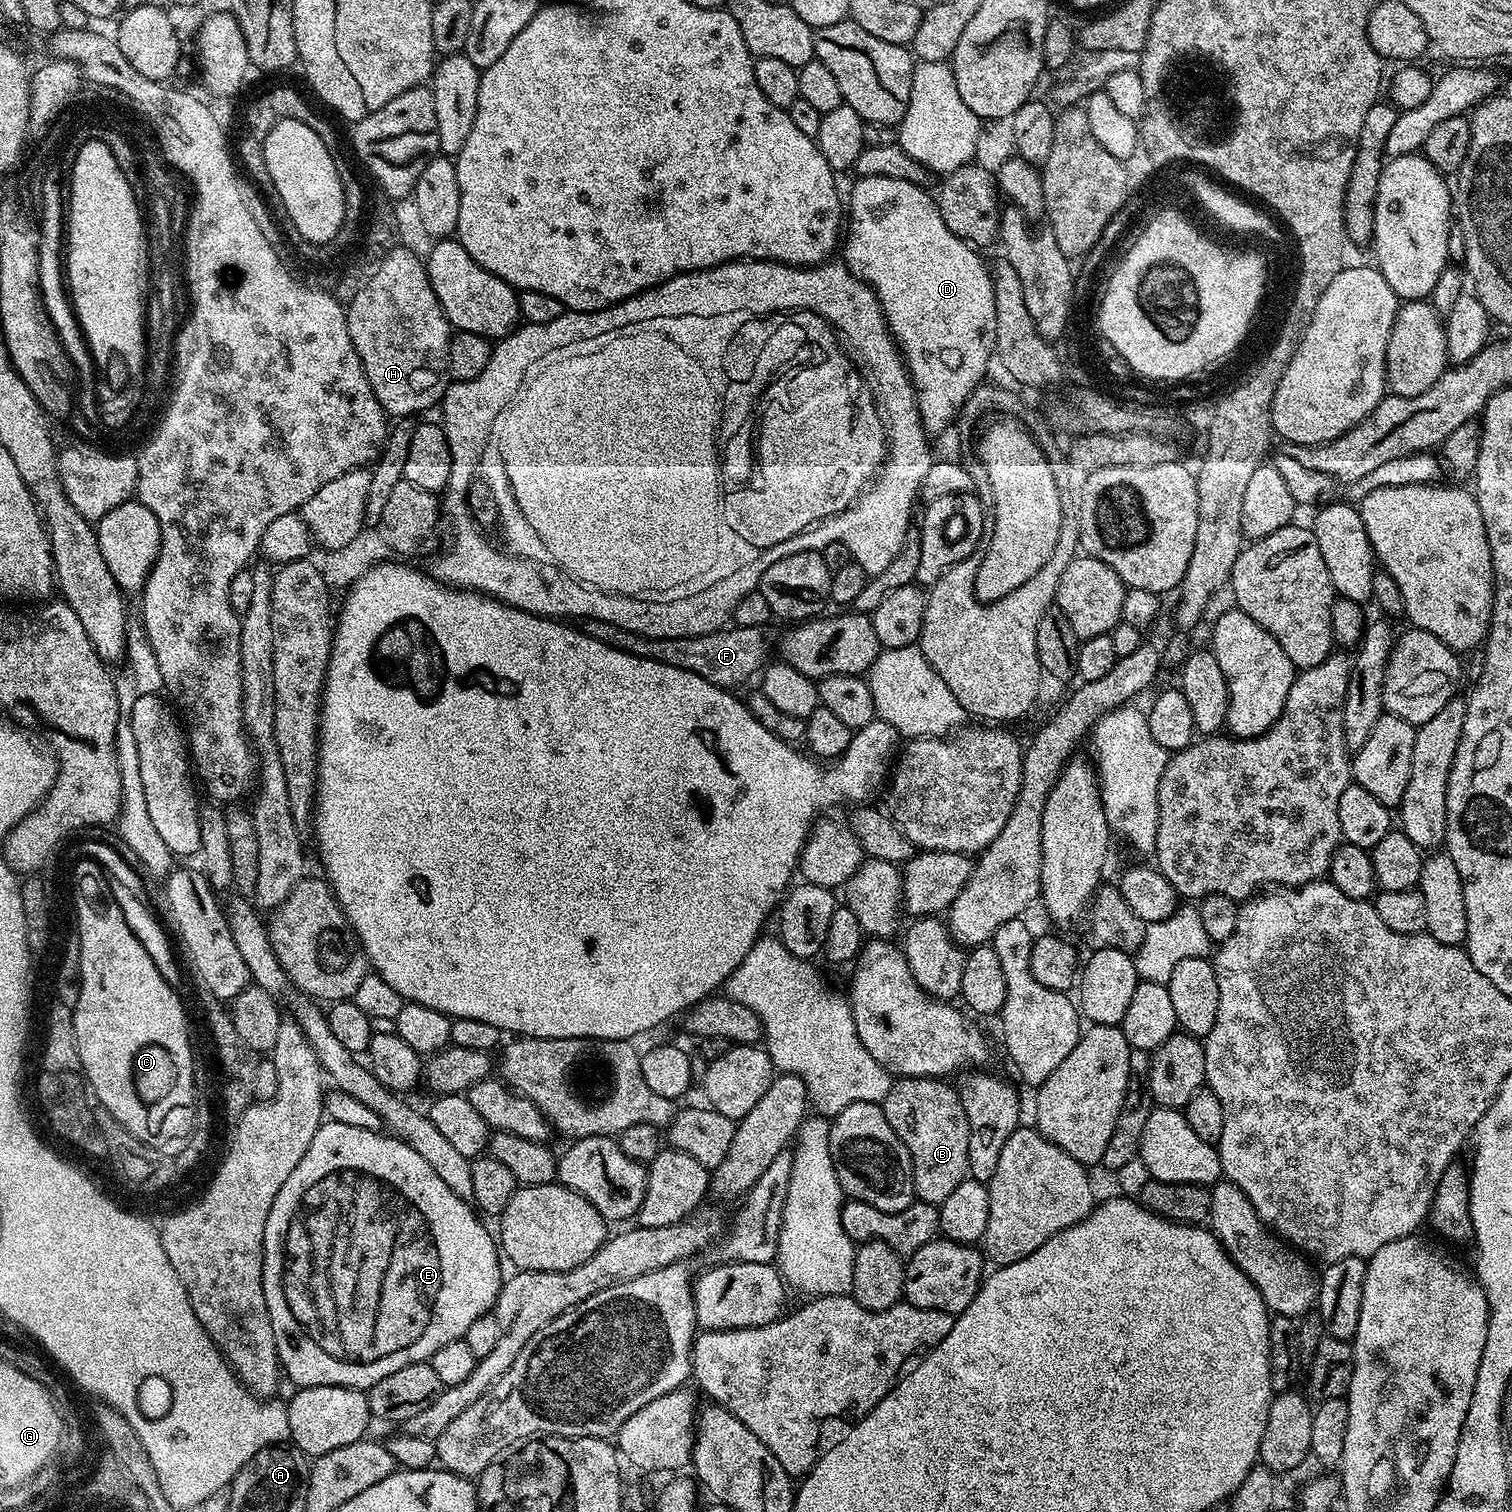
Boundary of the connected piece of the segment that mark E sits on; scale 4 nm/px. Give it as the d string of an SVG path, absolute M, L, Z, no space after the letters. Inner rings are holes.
M331 1122L321 1124L318 1134L314 1134L314 1142L310 1142L310 1150L306 1150L302 1162L298 1162L298 1166L294 1166L294 1174L290 1174L290 1178L286 1178L286 1182L282 1185L282 1190L278 1190L278 1194L274 1198L274 1206L270 1206L270 1218L266 1218L266 1234L264 1235L264 1293L266 1294L266 1310L270 1314L270 1326L274 1326L276 1353L280 1359L283 1375L287 1379L289 1376L294 1382L293 1385L302 1388L309 1388L310 1386L342 1386L343 1388L358 1388L361 1390L370 1389L378 1382L382 1382L382 1378L386 1378L386 1374L394 1374L394 1370L402 1370L402 1366L423 1364L431 1361L433 1354L438 1350L442 1350L442 1346L446 1346L446 1342L463 1340L466 1330L470 1330L470 1325L477 1318L487 1316L495 1309L496 1299L500 1296L500 1285L502 1283L500 1260L502 1264L502 1256L498 1251L498 1240L493 1233L492 1236L488 1233L487 1226L483 1224L485 1221L478 1215L477 1209L469 1201L463 1200L454 1194L453 1190L450 1190L450 1187L446 1186L441 1178L438 1178L438 1174L434 1172L433 1167L406 1141L392 1134L387 1134L388 1136L384 1135L383 1131L358 1130L358 1126L346 1126L345 1124L333 1124Z

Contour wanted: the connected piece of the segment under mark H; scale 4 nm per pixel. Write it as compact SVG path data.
M397 246L388 253L388 257L370 273L368 281L358 290L355 298L347 301L346 315L348 333L354 342L354 350L362 362L362 370L374 390L374 398L392 418L416 418L419 412L427 408L435 409L444 399L444 392L450 383L448 375L448 342L454 332L448 323L446 314L430 286L425 261L420 260L403 246Z

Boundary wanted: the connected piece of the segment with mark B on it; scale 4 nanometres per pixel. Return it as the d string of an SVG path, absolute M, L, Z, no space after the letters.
M901 1076L893 1079L882 1103L886 1122L902 1138L912 1159L916 1200L939 1206L963 1180L969 1179L970 1126L962 1110L959 1091L943 1079Z

